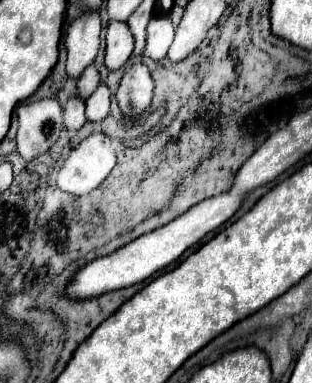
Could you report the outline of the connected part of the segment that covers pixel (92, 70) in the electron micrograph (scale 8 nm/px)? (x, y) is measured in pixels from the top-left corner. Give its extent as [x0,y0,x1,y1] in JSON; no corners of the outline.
[78,63,100,99]

